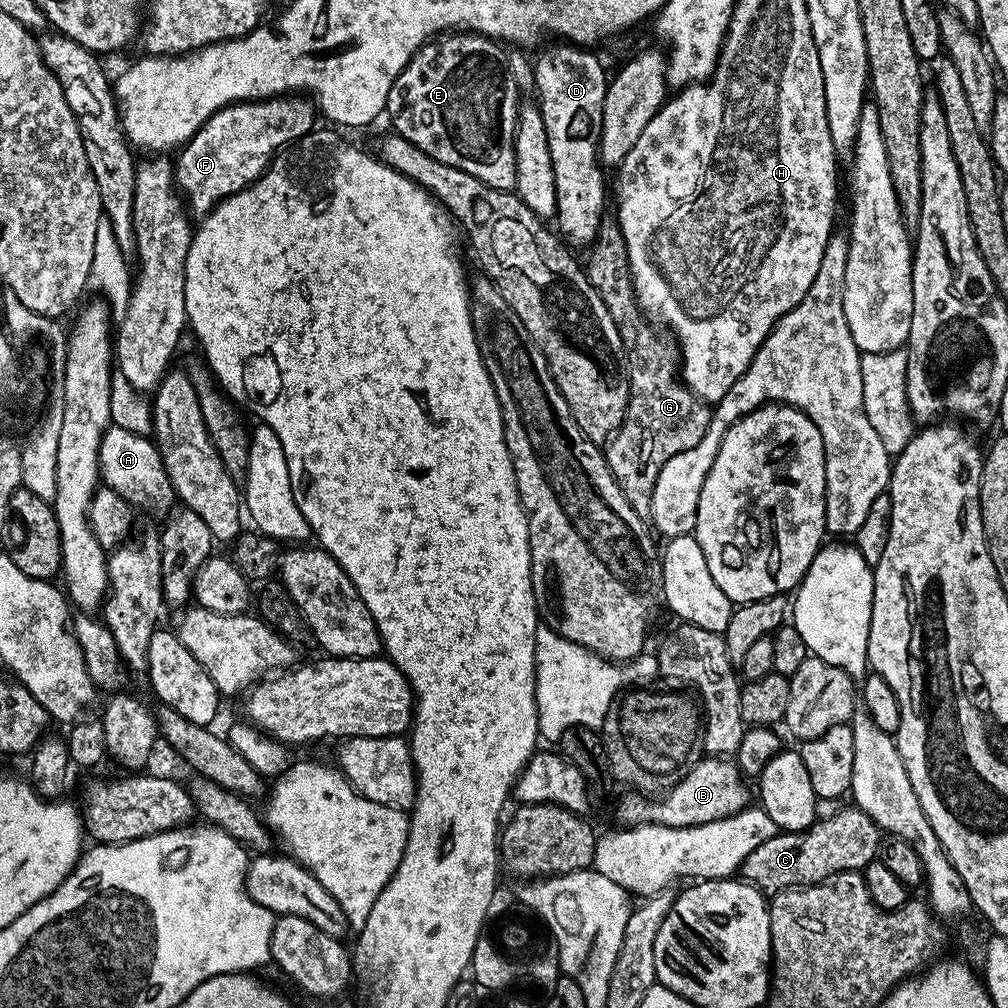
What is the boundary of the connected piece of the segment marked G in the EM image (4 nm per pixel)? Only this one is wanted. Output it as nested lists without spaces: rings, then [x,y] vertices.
[[[615,222],[601,224],[600,233],[596,236],[596,243],[591,245],[588,254],[588,264],[586,260],[588,278],[597,288],[597,292],[601,295],[607,309],[610,310],[610,314],[613,315],[614,322],[617,323],[617,328],[627,347],[629,406],[620,428],[606,444],[606,459],[612,477],[618,482],[626,502],[630,502],[632,509],[641,518],[644,518],[651,513],[654,482],[658,482],[658,474],[662,470],[662,466],[666,466],[666,462],[670,462],[670,458],[674,458],[682,450],[690,450],[690,446],[698,446],[698,442],[702,442],[702,434],[706,434],[712,421],[712,408],[700,397],[695,396],[684,383],[680,370],[679,344],[671,335],[665,334],[663,331],[655,332],[651,328],[653,325],[640,311],[640,303],[636,301],[636,291],[632,285],[632,272],[628,268],[626,242],[620,233],[619,224]]]

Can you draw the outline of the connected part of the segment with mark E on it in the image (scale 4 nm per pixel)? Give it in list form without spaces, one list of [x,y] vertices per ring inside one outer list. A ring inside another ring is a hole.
[[[453,30],[447,34],[441,34],[427,42],[419,48],[410,58],[410,62],[394,78],[394,86],[390,86],[388,95],[388,106],[386,116],[392,119],[391,127],[395,131],[401,132],[418,150],[426,150],[430,158],[438,158],[438,162],[446,162],[446,166],[454,166],[458,170],[466,170],[466,174],[474,174],[486,186],[494,186],[503,192],[515,189],[516,187],[516,155],[514,154],[514,142],[516,141],[516,114],[518,111],[518,89],[516,79],[512,77],[512,71],[508,65],[508,52],[497,41],[489,36],[480,36],[476,32],[467,30]]]

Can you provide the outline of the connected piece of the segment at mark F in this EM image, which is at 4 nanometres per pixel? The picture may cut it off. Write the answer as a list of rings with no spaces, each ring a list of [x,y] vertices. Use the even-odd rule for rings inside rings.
[[[304,94],[270,96],[267,100],[242,100],[239,104],[228,104],[218,109],[188,139],[187,144],[179,149],[180,158],[176,158],[174,162],[176,187],[186,201],[189,213],[193,217],[203,218],[227,196],[233,196],[243,188],[249,188],[267,170],[277,152],[287,148],[295,140],[307,136],[317,127],[316,116],[318,120],[317,105]]]

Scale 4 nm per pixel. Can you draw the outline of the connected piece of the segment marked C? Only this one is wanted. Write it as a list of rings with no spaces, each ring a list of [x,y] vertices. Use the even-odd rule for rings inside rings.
[[[844,806],[832,817],[817,819],[804,832],[777,831],[775,836],[767,838],[760,846],[755,847],[745,858],[738,872],[743,879],[754,885],[759,892],[775,894],[787,888],[803,888],[805,884],[820,884],[839,872],[858,872],[877,859],[882,843],[880,829],[863,810],[855,806]]]

